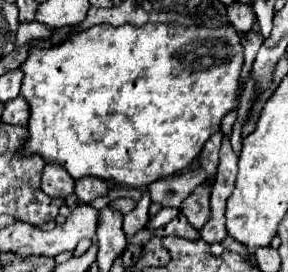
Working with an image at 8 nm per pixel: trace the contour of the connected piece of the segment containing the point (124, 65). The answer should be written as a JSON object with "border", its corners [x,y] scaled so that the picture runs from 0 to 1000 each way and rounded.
{"border":[[[337,88],[309,110],[267,118],[240,132],[219,162],[184,162],[177,176],[135,176],[115,169],[101,184],[101,206],[87,235],[73,243],[80,257],[80,316],[73,316],[73,353],[94,368],[108,397],[101,426],[101,507],[87,515],[73,566],[80,574],[142,574],[163,603],[205,603],[219,610],[253,662],[281,662],[295,647],[330,647],[351,662],[385,662],[406,684],[427,691],[503,691],[545,654],[601,647],[649,618],[698,559],[705,529],[726,515],[740,485],[760,478],[767,434],[809,397],[809,368],[823,353],[830,324],[830,265],[844,243],[844,176],[837,176],[837,132],[816,118],[809,96],[788,103],[622,103],[622,88],[503,88],[497,103],[469,96],[385,96],[385,88]]]}

